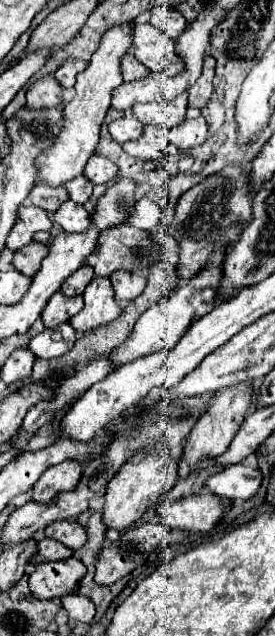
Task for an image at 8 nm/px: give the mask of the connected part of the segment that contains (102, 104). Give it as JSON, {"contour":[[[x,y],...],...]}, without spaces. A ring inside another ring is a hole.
{"contour":[[[121,25],[109,29],[101,39],[99,49],[93,53],[87,69],[77,75],[75,97],[71,103],[65,105],[65,125],[63,125],[55,145],[37,157],[39,181],[45,181],[45,183],[57,187],[73,177],[83,175],[83,167],[89,161],[89,157],[95,153],[95,147],[99,143],[99,129],[109,111],[113,91],[117,85],[123,83],[119,63],[121,63],[121,57],[131,47],[129,35],[131,35],[131,29],[125,29]]]}

